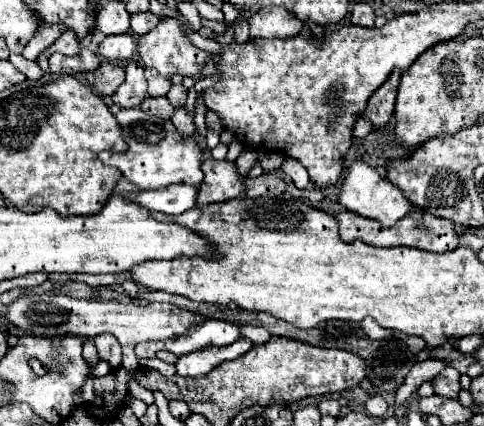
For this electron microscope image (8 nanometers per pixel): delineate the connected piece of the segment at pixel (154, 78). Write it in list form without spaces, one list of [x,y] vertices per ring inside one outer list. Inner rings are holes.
[[[146,68],[144,70],[146,80],[148,80],[148,96],[158,98],[158,96],[166,96],[170,90],[170,80],[166,80],[164,76],[160,76],[154,68]]]

